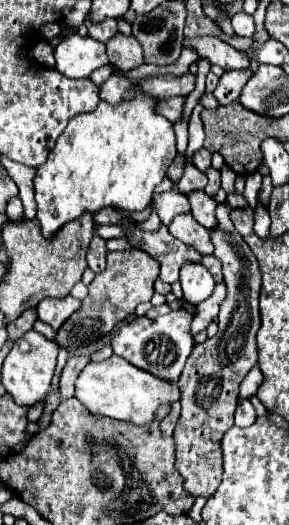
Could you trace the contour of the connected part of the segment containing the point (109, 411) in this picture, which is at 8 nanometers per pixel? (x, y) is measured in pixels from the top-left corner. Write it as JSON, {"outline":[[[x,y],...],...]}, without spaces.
{"outline":[[[112,356],[104,362],[88,362],[76,380],[74,394],[92,414],[126,420],[132,424],[150,424],[162,404],[174,404],[180,400],[178,382],[162,380],[146,370],[136,368],[120,356]]]}

